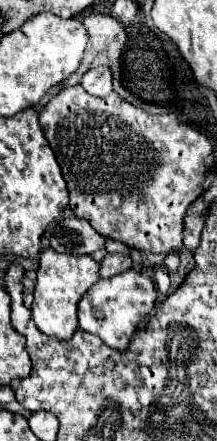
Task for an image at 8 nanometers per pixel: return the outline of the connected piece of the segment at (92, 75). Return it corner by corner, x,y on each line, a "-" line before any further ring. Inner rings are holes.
107,65
103,67
95,67
95,69
89,69
83,79
81,79
81,85
95,97
105,97
113,91
113,77
111,77
111,69

